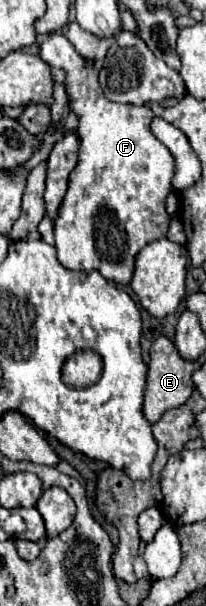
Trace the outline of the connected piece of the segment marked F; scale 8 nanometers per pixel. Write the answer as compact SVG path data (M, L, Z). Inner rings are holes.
M52 32L44 38L40 46L40 58L52 68L62 68L66 72L66 86L70 108L80 116L80 126L76 134L80 136L80 154L78 164L68 176L68 192L58 208L54 220L54 238L56 238L56 258L66 270L76 270L90 274L98 270L106 280L128 284L134 272L136 254L150 242L166 236L170 226L170 216L164 208L166 196L172 192L170 180L174 174L174 158L170 150L150 132L150 122L154 114L148 106L134 104L116 104L102 96L98 84L98 70L94 66L86 68L82 56L68 42L64 32Z

